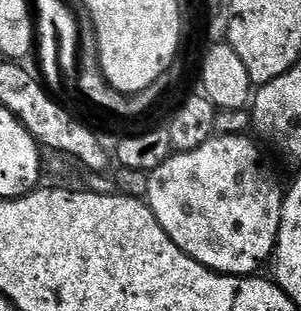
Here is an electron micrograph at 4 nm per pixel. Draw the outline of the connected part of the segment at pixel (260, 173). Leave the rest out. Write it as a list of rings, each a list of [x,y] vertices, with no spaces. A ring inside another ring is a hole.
[[[212,136],[192,151],[172,153],[147,178],[147,207],[169,240],[217,274],[251,276],[275,252],[285,197],[250,137]]]

